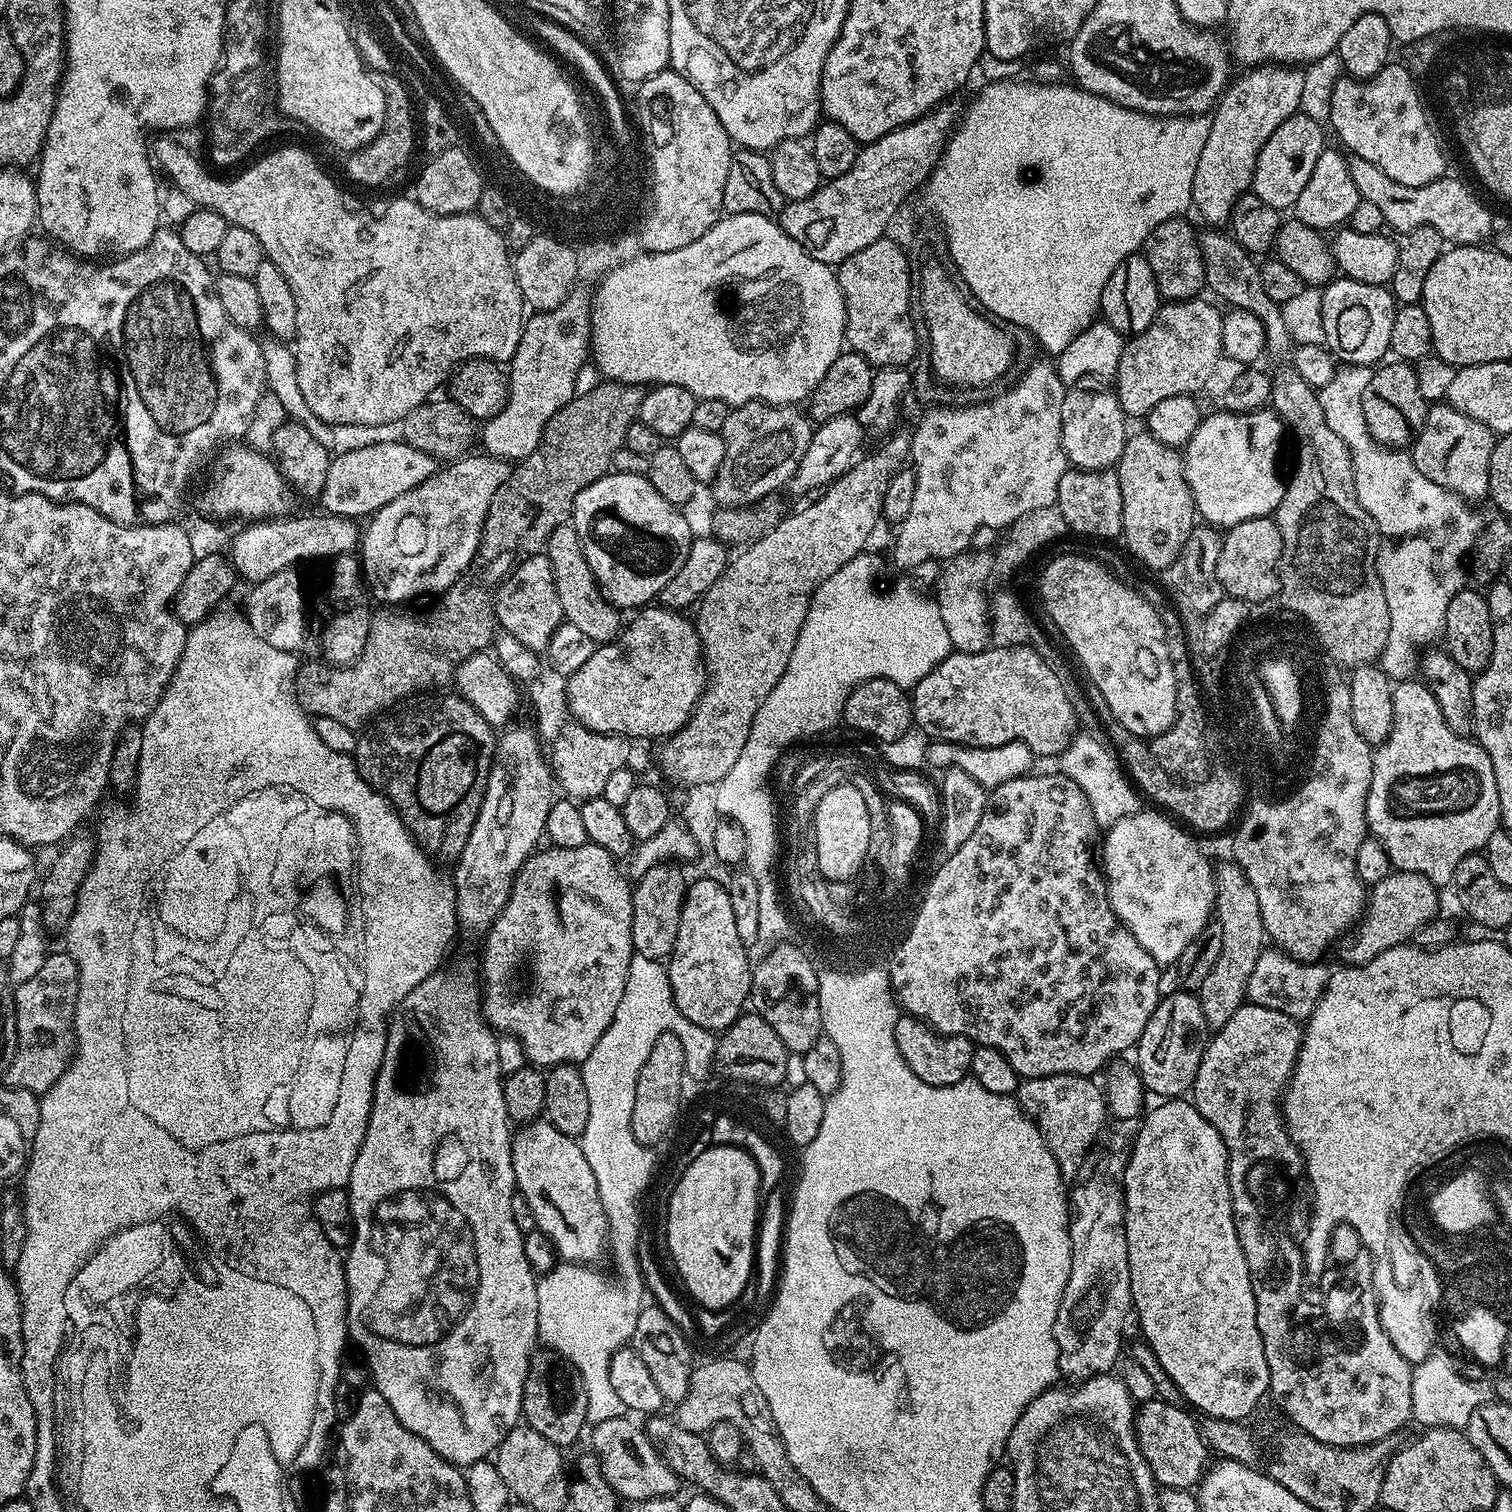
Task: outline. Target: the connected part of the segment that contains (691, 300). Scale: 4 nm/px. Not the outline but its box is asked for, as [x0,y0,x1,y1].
[590,214,846,406]

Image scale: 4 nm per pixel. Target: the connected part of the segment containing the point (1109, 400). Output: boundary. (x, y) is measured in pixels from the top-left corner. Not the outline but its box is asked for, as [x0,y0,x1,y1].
[1060,386,1130,472]

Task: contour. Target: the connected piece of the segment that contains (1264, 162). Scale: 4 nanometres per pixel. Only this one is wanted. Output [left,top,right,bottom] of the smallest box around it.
[1251,114,1324,210]

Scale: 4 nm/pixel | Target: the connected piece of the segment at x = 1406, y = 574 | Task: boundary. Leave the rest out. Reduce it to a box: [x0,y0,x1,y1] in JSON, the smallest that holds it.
[1322,364,1482,682]

